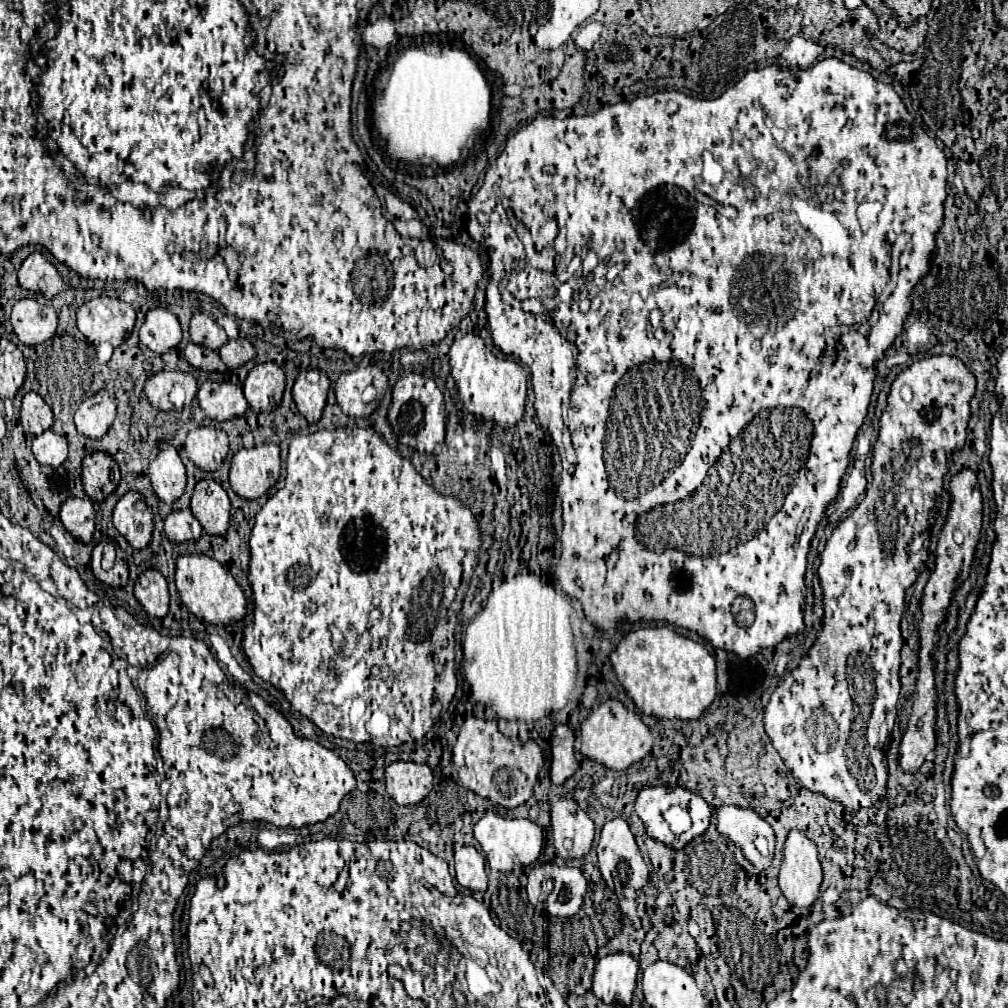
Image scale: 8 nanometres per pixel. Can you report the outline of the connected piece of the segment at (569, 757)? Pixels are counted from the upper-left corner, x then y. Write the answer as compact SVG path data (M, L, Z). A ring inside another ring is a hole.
M558 725L552 735L552 765L550 779L554 785L562 785L576 771L574 749L575 736L566 725Z

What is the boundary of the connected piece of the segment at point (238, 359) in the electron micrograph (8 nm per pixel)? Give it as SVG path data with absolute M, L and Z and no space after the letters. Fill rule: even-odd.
M230 339L220 347L220 357L228 369L238 369L240 365L252 361L256 357L256 349L248 339Z

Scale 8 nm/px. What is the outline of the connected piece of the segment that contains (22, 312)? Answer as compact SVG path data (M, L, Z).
M20 299L12 307L10 323L18 341L22 345L34 347L54 337L58 317L52 307L40 305L34 299Z

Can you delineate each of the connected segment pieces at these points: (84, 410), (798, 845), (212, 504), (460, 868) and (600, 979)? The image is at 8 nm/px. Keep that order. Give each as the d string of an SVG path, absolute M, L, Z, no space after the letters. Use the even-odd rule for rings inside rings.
M102 389L94 397L88 397L80 403L74 415L74 425L80 435L90 439L102 439L108 433L114 417L116 401L106 389Z
M790 831L786 839L778 883L784 897L798 907L814 905L820 895L822 867L818 849L800 831Z
M202 479L194 487L192 513L208 535L224 535L230 523L230 499L220 483Z
M464 845L454 855L456 861L456 879L462 887L472 891L486 891L488 877L484 869L484 857L470 845Z
M630 953L606 955L594 969L594 995L606 1005L628 1007L636 989L638 961Z

